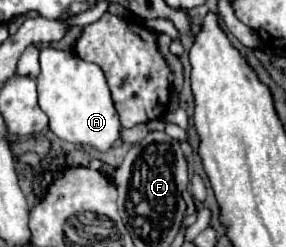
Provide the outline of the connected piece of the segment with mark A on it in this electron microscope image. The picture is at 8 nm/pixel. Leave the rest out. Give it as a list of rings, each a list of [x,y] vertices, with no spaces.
[[[41,48],[41,73],[37,77],[38,104],[49,116],[49,126],[65,142],[79,148],[95,148],[107,152],[121,136],[121,122],[111,100],[103,70],[97,64],[79,60],[73,52]]]

